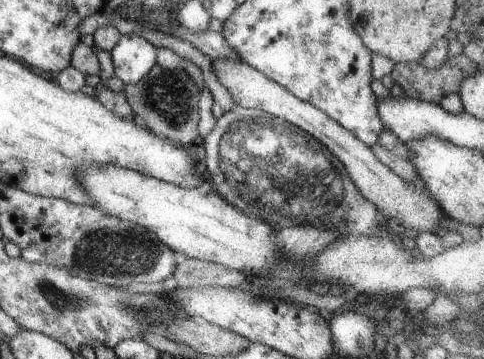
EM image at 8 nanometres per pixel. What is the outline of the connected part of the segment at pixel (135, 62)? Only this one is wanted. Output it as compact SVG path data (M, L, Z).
M139 34L121 35L110 51L114 75L124 84L137 83L156 64L157 48Z

